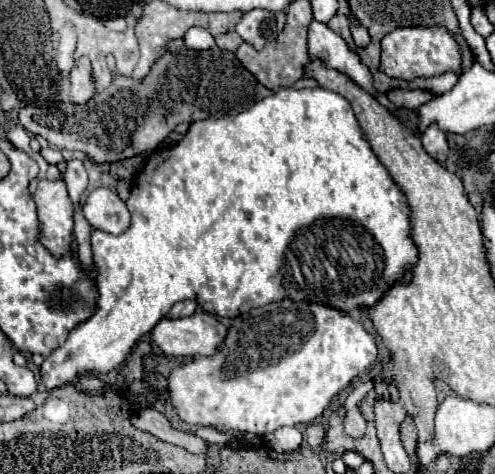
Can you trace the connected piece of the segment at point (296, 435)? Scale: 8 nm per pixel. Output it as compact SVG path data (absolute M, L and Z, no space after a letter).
M278 428L264 436L264 444L274 448L276 452L292 452L300 446L302 434L296 428Z

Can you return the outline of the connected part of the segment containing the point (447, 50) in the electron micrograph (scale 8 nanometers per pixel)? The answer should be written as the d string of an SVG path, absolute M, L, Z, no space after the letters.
M410 26L396 28L382 38L382 62L380 68L384 74L400 80L414 78L432 78L444 72L462 74L462 52L458 40L444 26Z

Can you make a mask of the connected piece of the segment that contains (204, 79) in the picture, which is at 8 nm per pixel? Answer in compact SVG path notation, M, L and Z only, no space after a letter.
M220 48L204 52L180 50L158 58L142 82L120 76L108 90L96 94L82 106L62 104L62 112L24 106L18 120L28 132L42 136L60 150L80 150L96 164L110 164L158 148L176 124L192 124L212 116L232 116L248 110L256 100L270 94L272 90L258 84L256 78L236 60L234 52Z

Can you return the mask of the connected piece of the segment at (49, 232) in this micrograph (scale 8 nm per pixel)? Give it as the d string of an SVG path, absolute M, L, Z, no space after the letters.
M40 180L38 190L34 194L38 206L38 218L42 224L40 240L54 254L62 256L72 246L72 202L68 198L68 190L64 180L50 182Z

